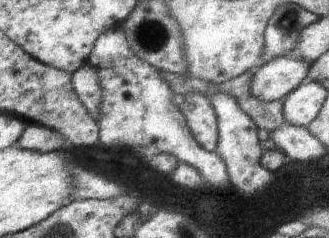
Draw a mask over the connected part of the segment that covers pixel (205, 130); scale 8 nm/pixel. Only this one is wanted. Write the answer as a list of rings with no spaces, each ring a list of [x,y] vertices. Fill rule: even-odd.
[[[184,94],[184,102],[179,106],[183,117],[186,119],[186,124],[190,127],[191,133],[197,140],[200,146],[204,147],[205,151],[216,152],[219,141],[218,119],[215,116],[216,111],[212,103],[200,94]]]

